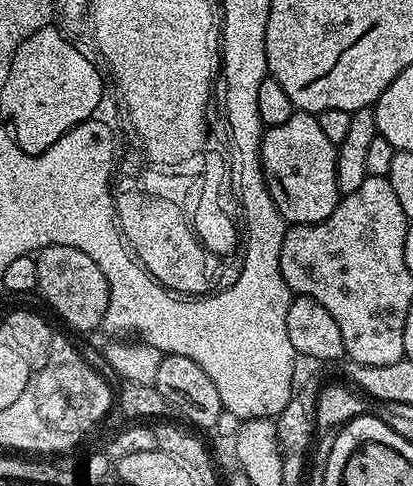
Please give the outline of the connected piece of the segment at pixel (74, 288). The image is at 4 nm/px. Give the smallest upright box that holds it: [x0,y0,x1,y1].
[36,246,109,332]

